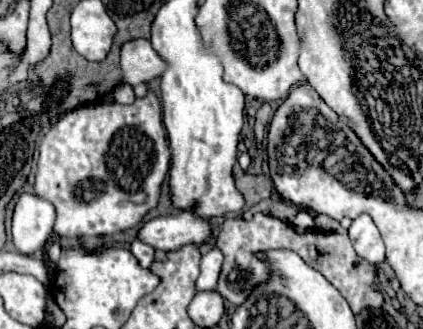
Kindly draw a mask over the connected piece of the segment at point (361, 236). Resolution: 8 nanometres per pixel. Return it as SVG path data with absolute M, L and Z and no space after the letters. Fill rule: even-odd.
M361 214L351 222L349 238L353 242L355 252L367 262L381 264L385 260L385 246L383 246L381 234L369 214Z

